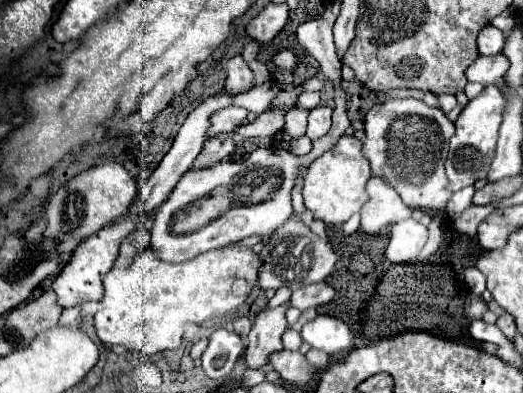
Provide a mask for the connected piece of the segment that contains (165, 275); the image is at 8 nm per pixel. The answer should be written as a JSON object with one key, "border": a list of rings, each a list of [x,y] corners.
{"border":[[[147,245],[131,265],[113,267],[103,279],[105,295],[95,313],[97,337],[105,345],[123,345],[141,355],[147,355],[147,349],[175,349],[181,345],[187,323],[205,323],[243,305],[247,297],[233,295],[231,285],[239,277],[253,285],[261,263],[259,253],[243,245],[213,249],[183,263],[159,261],[151,245]]]}

